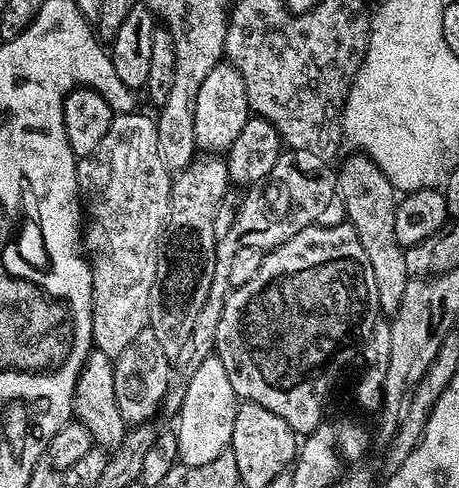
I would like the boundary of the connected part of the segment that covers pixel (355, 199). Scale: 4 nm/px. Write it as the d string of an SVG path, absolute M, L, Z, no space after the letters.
M351 154L340 168L337 168L337 196L343 200L343 208L347 211L346 223L357 234L357 242L361 242L361 250L369 254L369 266L373 266L373 282L377 282L377 298L379 311L393 314L397 306L401 306L401 294L405 294L408 282L405 266L405 249L397 242L397 234L393 230L393 218L397 203L397 190L385 178L385 174L377 166L377 162L362 154Z

